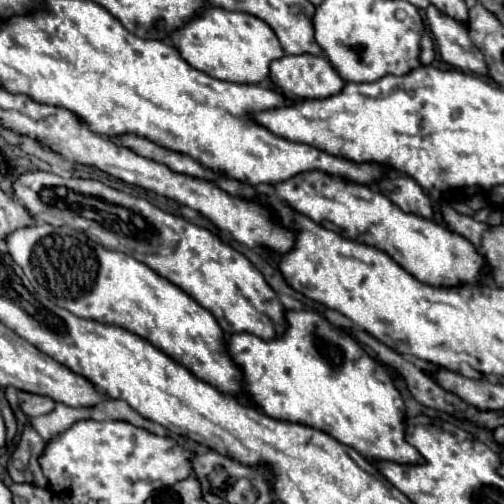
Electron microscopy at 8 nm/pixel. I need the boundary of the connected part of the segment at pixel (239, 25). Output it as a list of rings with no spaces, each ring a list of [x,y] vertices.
[[[208,5],[208,9],[188,21],[172,35],[174,47],[194,67],[216,79],[230,83],[260,83],[268,77],[272,59],[280,59],[284,49],[276,33],[258,17],[238,11],[226,11],[222,7]]]

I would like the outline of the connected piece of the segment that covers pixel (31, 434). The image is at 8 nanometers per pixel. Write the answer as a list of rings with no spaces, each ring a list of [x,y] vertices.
[[[26,425],[22,431],[22,437],[20,437],[20,443],[8,463],[8,473],[16,483],[32,483],[32,485],[44,487],[44,489],[50,487],[50,483],[38,463],[40,455],[44,453],[44,447],[46,447],[46,443],[42,441],[42,437],[32,429],[32,425]]]

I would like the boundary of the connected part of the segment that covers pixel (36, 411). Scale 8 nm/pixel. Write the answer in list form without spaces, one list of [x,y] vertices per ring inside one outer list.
[[[18,391],[18,401],[20,401],[20,409],[28,417],[40,417],[40,415],[50,413],[54,409],[54,401],[44,395],[32,395],[26,391]]]

